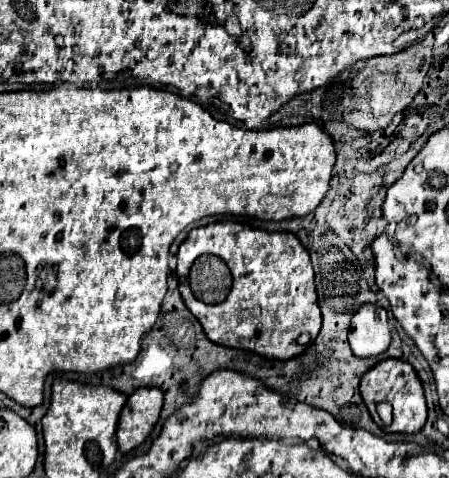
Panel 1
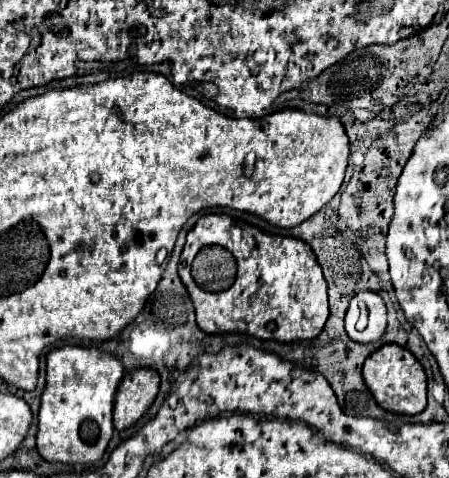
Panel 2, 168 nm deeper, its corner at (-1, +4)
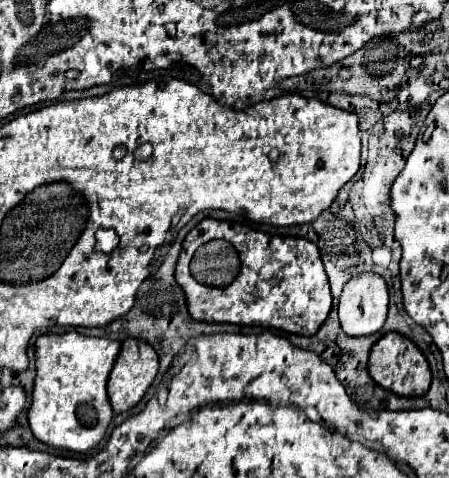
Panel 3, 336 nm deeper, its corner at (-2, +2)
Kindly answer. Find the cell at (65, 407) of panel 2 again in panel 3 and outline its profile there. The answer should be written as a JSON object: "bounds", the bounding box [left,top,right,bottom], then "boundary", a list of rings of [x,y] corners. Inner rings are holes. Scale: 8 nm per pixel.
{"bounds":[29,332,121,454],"boundary":[[[77,332],[41,336],[35,342],[37,376],[29,426],[33,436],[51,446],[85,454],[107,434],[113,410],[107,396],[107,378],[117,360],[121,344],[107,338],[89,338]]]}

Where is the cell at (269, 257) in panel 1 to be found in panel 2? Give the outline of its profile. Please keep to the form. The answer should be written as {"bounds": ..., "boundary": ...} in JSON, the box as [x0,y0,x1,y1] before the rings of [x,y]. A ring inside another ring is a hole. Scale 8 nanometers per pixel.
{"bounds":[182,214,328,342],"boundary":[[[210,214],[202,216],[196,226],[192,228],[192,234],[186,238],[186,246],[182,250],[182,262],[184,266],[190,266],[198,250],[206,244],[218,244],[228,248],[238,262],[238,276],[236,282],[226,292],[204,292],[198,284],[184,284],[190,300],[196,308],[196,322],[198,326],[208,334],[218,332],[246,332],[260,340],[278,340],[278,342],[294,342],[294,340],[310,340],[316,338],[322,332],[322,326],[328,318],[328,292],[326,292],[326,280],[322,274],[322,268],[312,252],[312,248],[298,238],[292,236],[274,236],[260,232],[254,226],[238,224],[228,214]]]}

